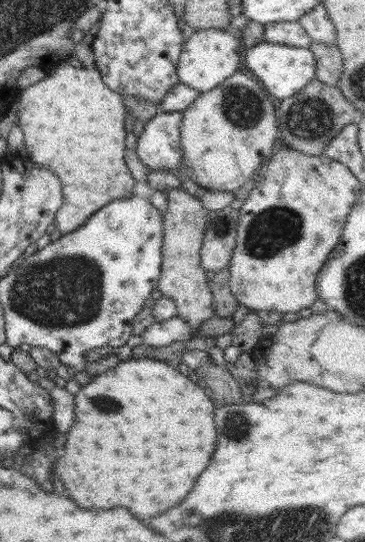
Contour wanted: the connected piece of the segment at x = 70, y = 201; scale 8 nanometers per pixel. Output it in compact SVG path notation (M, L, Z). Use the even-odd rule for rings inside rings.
M65 61L48 69L43 79L22 90L16 108L16 125L24 135L25 154L31 157L33 163L45 165L55 171L61 181L63 201L55 214L54 224L62 235L83 225L89 216L110 201L133 195L136 181L123 158L126 147L125 117L128 112L126 101L120 93L105 85L96 67L75 68L69 61Z

